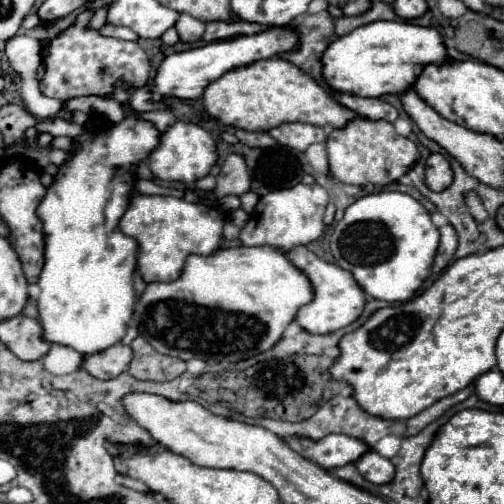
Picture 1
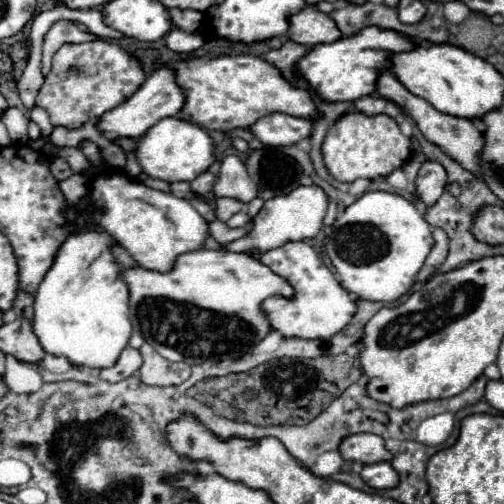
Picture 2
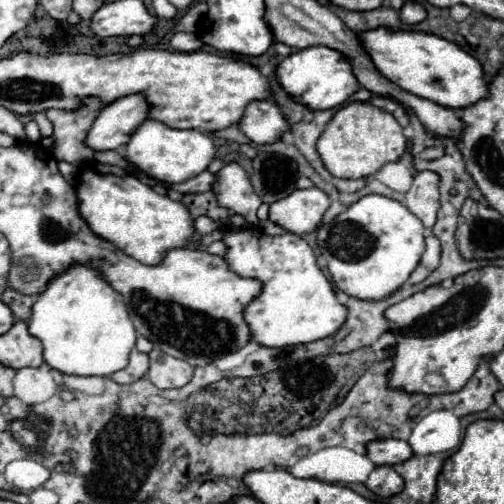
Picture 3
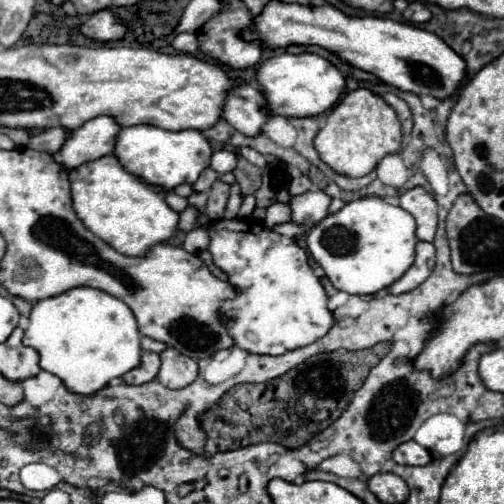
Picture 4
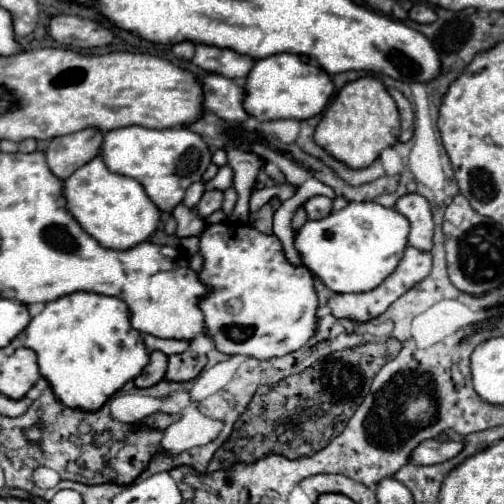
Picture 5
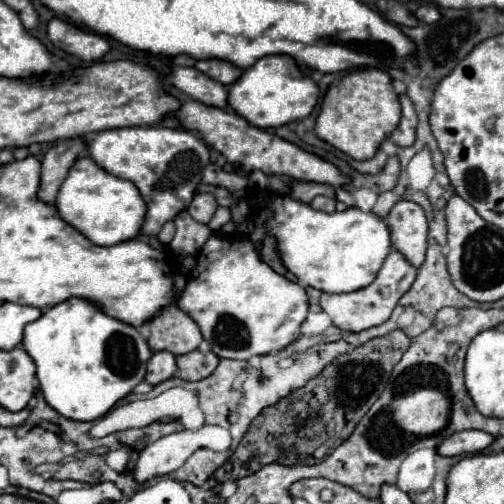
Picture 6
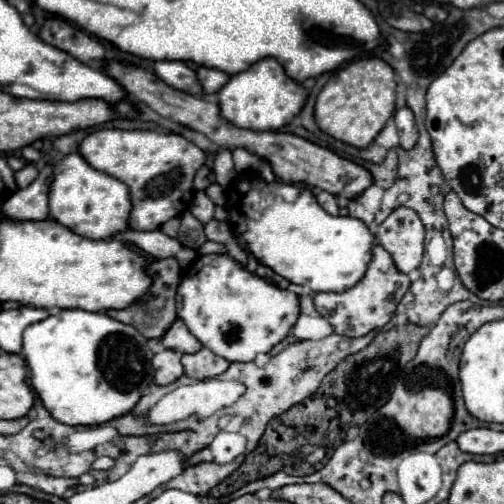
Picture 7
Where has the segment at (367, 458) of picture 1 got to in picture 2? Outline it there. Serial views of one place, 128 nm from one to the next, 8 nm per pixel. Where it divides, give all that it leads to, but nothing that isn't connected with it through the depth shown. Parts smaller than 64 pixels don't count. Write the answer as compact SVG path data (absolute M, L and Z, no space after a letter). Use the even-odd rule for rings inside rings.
M376 462L376 464L366 464L360 472L362 480L376 488L376 490L384 490L384 488L394 488L398 484L398 476L396 470L392 468L390 462Z

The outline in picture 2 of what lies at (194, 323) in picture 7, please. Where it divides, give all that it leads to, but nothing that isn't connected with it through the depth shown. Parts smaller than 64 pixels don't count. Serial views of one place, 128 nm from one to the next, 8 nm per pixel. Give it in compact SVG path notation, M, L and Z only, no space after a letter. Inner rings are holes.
M288 242L282 248L270 250L270 252L252 252L262 264L270 266L276 274L284 276L294 286L292 298L268 298L262 308L270 318L272 330L278 330L286 338L330 338L340 328L344 328L352 316L356 314L356 298L342 288L342 284L336 280L336 276L322 264L322 260L316 256L314 248L308 242Z

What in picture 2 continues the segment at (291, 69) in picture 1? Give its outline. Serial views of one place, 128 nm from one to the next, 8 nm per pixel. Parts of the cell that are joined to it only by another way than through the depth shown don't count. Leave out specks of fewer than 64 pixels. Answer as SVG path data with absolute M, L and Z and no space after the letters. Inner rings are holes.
M202 56L186 58L170 66L176 70L178 86L186 90L182 114L202 128L222 132L250 128L256 120L274 112L308 120L316 120L316 116L320 116L310 90L292 86L276 66L258 56Z

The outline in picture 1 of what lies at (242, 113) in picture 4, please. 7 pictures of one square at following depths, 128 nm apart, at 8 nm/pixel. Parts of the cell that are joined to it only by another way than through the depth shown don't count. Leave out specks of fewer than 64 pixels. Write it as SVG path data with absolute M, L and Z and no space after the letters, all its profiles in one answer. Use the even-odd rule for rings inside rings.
M290 122L290 124L276 126L270 130L270 136L278 140L282 146L294 148L298 152L304 152L312 144L322 144L328 138L322 128L302 124L302 122Z

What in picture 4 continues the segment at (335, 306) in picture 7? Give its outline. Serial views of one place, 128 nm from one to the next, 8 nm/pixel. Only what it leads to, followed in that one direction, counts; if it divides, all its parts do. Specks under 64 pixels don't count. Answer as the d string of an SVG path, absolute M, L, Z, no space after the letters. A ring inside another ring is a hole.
M418 242L414 264L410 266L410 270L400 280L396 280L388 288L388 292L390 294L402 294L402 292L410 292L412 288L420 286L430 276L434 264L436 264L436 248L434 248L434 244Z

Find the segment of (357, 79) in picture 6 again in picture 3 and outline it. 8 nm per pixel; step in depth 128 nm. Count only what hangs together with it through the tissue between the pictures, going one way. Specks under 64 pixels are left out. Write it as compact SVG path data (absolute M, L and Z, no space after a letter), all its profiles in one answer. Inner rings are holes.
M352 102L340 108L318 140L318 154L336 178L366 178L388 162L398 162L406 152L406 138L396 118L368 102Z

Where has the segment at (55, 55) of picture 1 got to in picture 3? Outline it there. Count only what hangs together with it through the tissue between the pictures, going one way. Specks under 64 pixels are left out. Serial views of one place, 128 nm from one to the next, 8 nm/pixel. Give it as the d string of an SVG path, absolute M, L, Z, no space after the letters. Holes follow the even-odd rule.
M88 96L80 100L80 108L76 112L64 112L52 108L52 112L46 112L46 118L54 126L54 152L52 156L56 160L66 160L74 166L84 166L88 160L92 160L94 150L84 144L86 134L94 122L94 118L100 114L100 110L106 104L102 100L96 100L94 96Z

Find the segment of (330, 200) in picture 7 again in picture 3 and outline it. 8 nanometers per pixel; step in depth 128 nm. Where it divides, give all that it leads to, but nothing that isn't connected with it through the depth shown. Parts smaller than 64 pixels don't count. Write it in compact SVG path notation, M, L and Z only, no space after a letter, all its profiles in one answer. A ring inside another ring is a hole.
M316 186L294 190L284 200L270 204L268 220L292 234L308 234L318 230L328 206L330 198Z

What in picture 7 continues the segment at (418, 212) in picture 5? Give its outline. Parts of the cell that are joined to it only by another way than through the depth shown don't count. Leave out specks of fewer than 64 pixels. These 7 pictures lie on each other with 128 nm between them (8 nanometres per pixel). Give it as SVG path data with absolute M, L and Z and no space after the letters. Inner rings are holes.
M398 206L380 226L374 228L376 244L384 246L400 272L412 272L424 256L424 224L420 216L406 206Z

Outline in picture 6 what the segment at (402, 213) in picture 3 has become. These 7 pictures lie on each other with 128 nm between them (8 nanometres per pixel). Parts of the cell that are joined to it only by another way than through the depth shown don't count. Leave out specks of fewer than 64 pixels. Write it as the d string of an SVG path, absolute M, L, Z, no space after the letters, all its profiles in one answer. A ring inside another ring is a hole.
M260 194L252 196L250 204L254 208L268 206L274 212L268 222L268 232L278 238L278 252L284 266L298 276L298 282L322 292L340 294L368 286L380 272L388 252L392 252L388 222L374 212L364 212L352 206L344 212L324 214L290 196L276 196L268 204L268 198Z

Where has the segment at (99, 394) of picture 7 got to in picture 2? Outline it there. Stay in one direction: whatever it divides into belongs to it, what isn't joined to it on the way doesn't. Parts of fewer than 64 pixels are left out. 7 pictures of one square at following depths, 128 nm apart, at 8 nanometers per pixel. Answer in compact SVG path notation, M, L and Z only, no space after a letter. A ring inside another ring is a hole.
M82 198L76 206L66 208L66 224L74 226L74 232L68 234L68 238L62 242L62 246L56 252L54 264L46 272L44 280L38 286L36 298L34 298L34 334L40 340L40 346L54 356L66 356L76 366L90 366L90 368L110 368L116 364L120 352L128 346L132 324L128 320L128 286L124 280L120 280L120 264L116 262L112 254L112 246L118 242L102 228L98 228L94 222L90 226L80 226L78 218L82 214L94 214L96 208L90 202L90 198Z

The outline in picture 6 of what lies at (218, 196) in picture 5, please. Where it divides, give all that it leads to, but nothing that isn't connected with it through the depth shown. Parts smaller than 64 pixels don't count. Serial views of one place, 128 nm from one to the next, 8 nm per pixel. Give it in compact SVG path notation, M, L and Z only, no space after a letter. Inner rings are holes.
M196 194L190 208L188 208L188 212L194 220L198 220L202 224L208 224L210 218L214 216L216 208L218 208L218 204L216 204L214 194Z

